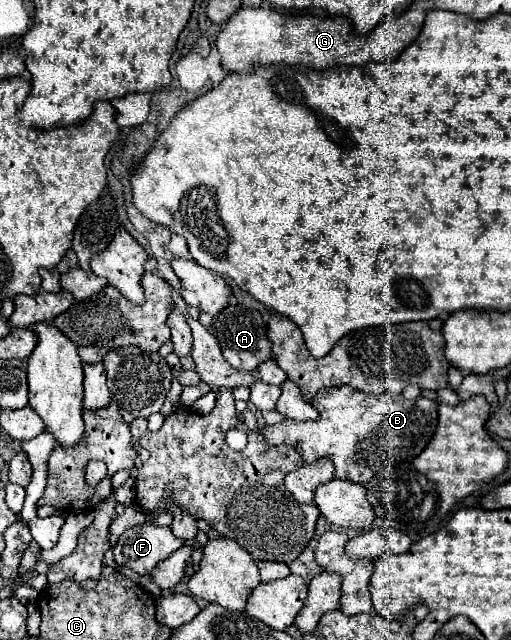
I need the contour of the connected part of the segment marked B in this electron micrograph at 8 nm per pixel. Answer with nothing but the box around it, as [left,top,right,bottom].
[260,386,438,484]

